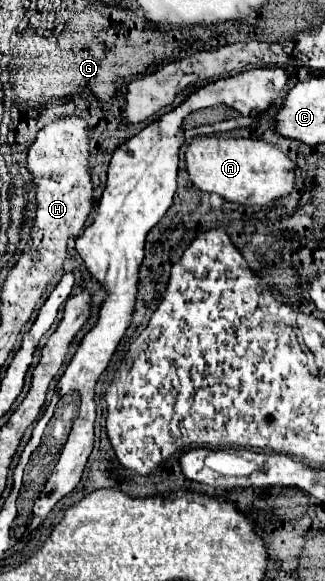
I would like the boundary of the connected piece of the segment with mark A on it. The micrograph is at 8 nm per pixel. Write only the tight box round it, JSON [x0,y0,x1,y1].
[185,136,295,206]

